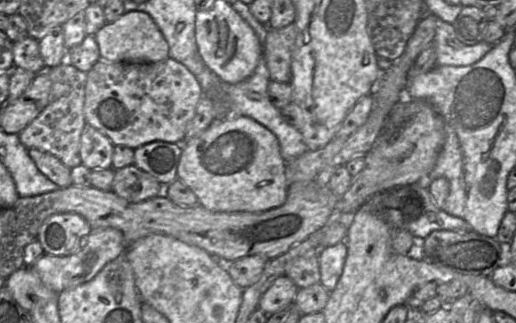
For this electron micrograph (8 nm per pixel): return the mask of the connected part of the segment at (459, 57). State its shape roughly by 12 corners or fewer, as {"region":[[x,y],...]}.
{"region":[[437,19],[433,45],[439,66],[468,66],[494,44],[463,44],[452,24]]}

